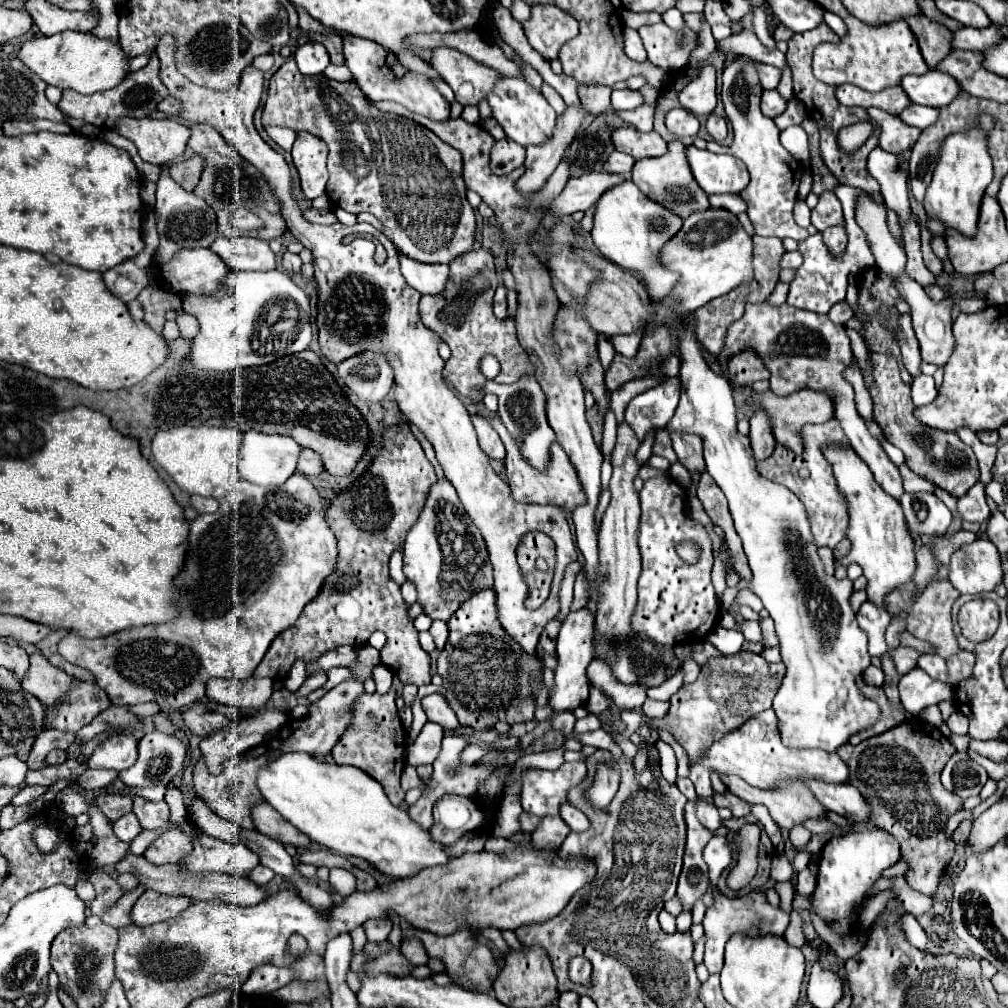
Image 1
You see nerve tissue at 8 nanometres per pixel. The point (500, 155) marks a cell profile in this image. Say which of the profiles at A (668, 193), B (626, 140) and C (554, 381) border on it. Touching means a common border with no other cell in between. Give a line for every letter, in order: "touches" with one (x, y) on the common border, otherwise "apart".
A: apart
B: apart
C: touches (491, 167)

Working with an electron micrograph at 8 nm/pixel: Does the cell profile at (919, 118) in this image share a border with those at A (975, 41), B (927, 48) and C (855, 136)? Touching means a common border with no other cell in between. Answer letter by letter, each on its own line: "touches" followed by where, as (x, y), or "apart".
A: apart
B: apart
C: apart

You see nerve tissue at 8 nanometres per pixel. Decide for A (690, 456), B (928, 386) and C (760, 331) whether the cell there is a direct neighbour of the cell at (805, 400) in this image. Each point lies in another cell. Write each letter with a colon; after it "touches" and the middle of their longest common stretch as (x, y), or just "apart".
A: apart
B: apart
C: touches (808, 389)

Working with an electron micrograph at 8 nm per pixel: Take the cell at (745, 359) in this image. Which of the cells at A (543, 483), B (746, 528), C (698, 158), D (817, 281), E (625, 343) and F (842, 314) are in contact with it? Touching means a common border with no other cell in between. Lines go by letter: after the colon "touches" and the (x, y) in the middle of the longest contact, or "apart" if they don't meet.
A: apart
B: touches (729, 382)
C: apart
D: apart
E: apart
F: apart

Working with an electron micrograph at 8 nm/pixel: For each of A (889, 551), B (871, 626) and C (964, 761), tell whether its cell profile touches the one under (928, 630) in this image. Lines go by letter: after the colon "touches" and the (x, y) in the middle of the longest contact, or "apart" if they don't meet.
A: touches (895, 589)
B: touches (888, 612)
C: apart

